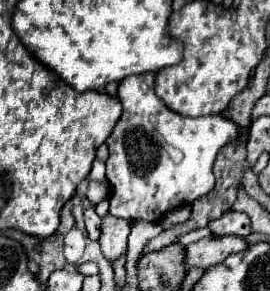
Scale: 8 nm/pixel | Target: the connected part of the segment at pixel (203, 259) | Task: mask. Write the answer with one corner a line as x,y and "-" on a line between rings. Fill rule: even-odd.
209,234
207,238
187,246
185,264
197,266
197,268
209,268
209,266
221,264
231,254
243,252
247,246
249,246
247,240
243,240
241,236
213,236
213,234

